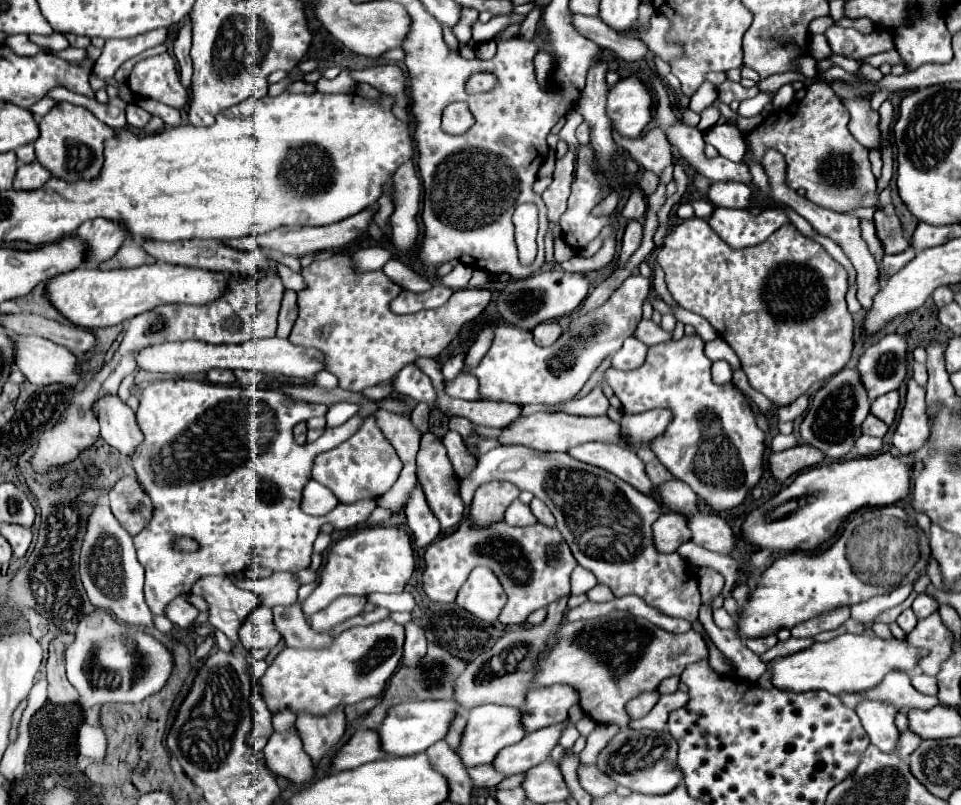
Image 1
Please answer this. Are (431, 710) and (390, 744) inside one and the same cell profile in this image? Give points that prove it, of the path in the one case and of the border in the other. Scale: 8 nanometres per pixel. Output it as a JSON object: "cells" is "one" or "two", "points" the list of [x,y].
{"cells":"one","points":[[417,724],[393,741]]}

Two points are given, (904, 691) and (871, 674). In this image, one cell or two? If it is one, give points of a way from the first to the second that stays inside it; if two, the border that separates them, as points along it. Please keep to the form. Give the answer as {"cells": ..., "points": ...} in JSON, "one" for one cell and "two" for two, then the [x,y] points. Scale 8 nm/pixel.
{"cells":"two","points":[[838,695],[842,692],[867,692],[867,689],[875,688],[883,680],[883,677],[886,676],[887,673],[890,673],[892,671],[911,673]]}

